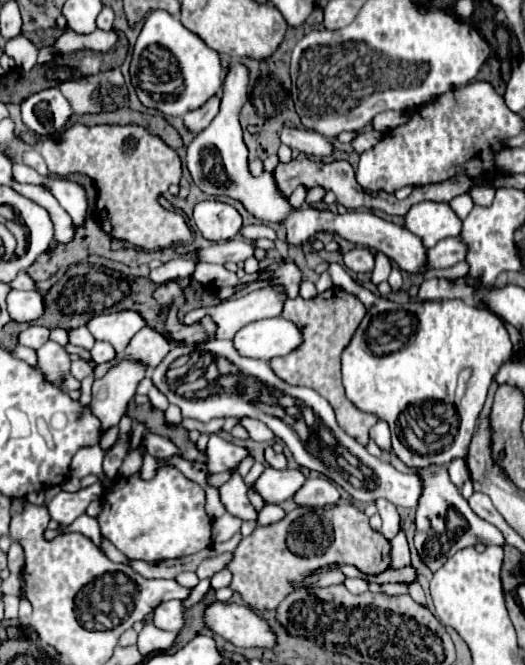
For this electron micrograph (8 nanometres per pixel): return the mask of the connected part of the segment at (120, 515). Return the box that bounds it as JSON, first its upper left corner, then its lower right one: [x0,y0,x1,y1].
[97,467,213,559]

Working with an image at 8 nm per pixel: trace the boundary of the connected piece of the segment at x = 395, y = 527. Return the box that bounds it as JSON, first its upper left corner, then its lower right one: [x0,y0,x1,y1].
[375,499,401,541]

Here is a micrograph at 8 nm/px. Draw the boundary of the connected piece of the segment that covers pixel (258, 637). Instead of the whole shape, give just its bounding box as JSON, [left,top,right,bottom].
[203,601,275,647]

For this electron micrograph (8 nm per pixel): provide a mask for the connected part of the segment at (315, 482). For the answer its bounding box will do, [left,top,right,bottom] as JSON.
[293,477,339,507]

